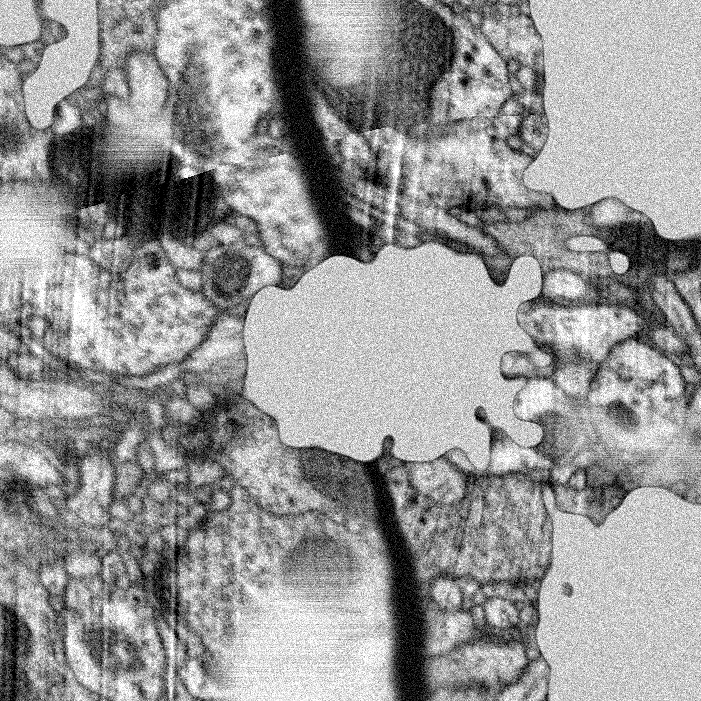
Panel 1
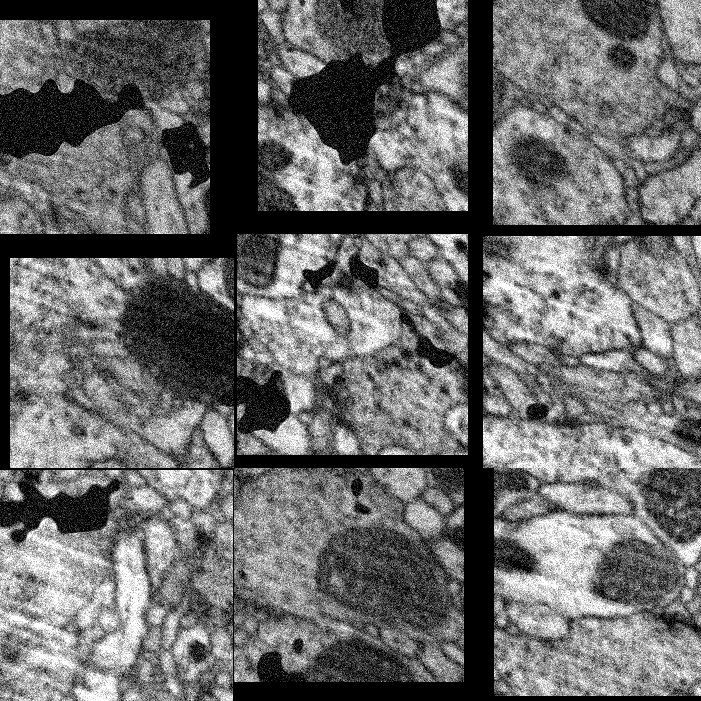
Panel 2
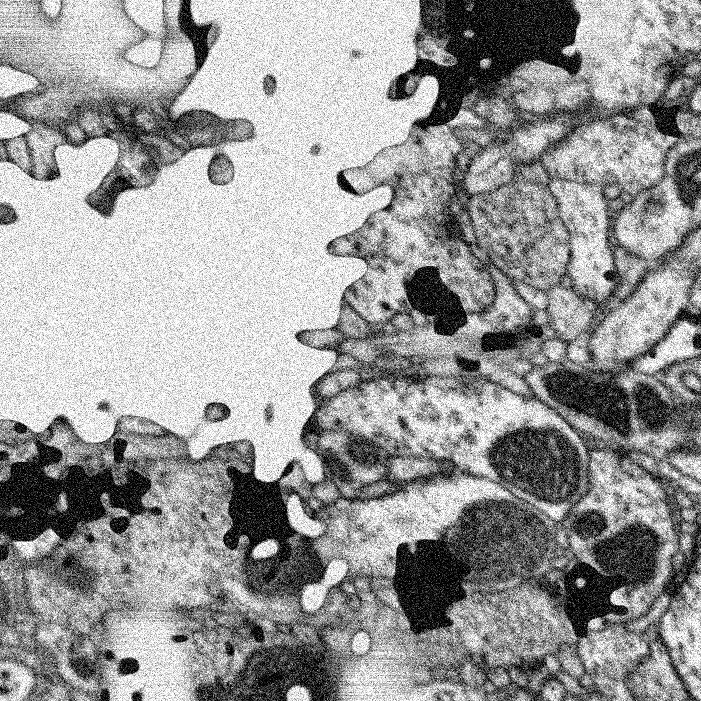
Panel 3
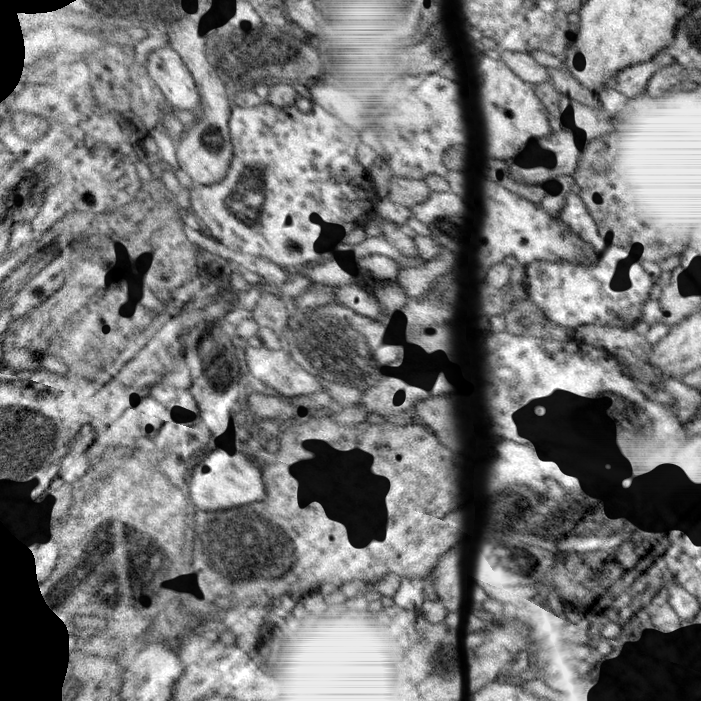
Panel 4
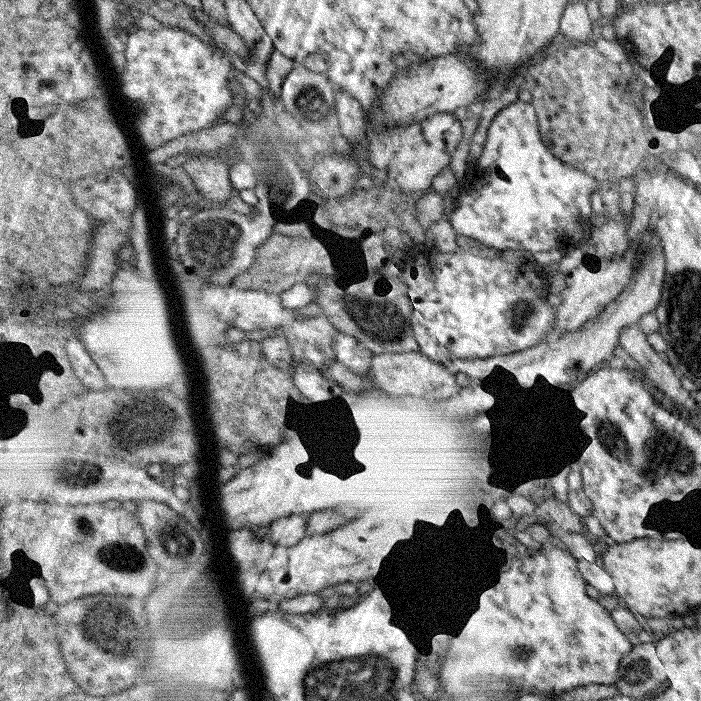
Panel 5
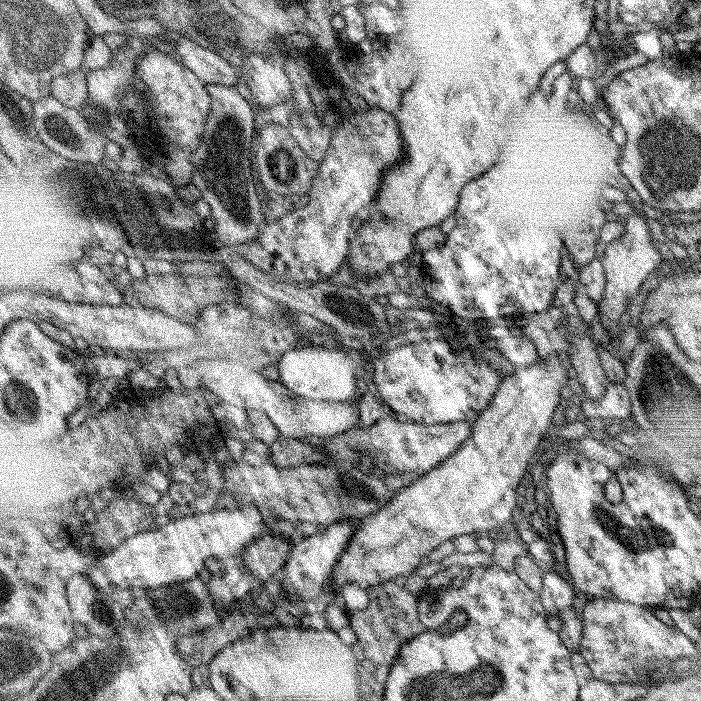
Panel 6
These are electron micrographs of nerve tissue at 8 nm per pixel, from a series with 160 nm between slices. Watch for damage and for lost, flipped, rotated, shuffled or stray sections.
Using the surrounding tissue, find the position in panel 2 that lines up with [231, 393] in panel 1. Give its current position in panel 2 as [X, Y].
[265, 507]

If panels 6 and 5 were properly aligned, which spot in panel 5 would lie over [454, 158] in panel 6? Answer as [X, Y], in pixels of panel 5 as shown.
[490, 97]

